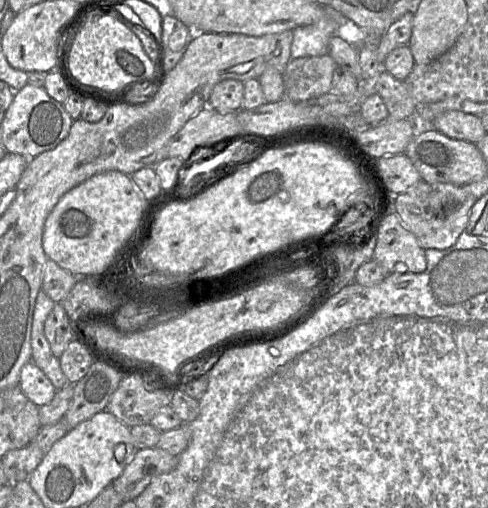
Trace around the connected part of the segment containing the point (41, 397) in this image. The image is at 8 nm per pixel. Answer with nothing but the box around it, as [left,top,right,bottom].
[19,361,57,406]

